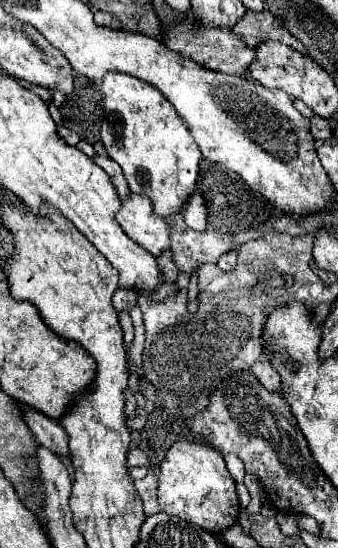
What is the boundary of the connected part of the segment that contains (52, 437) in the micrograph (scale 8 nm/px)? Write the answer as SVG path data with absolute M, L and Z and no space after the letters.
M30 408L24 410L24 420L26 424L30 424L30 430L34 432L38 444L50 448L58 456L70 456L68 454L68 434L64 432L64 428L58 422Z

